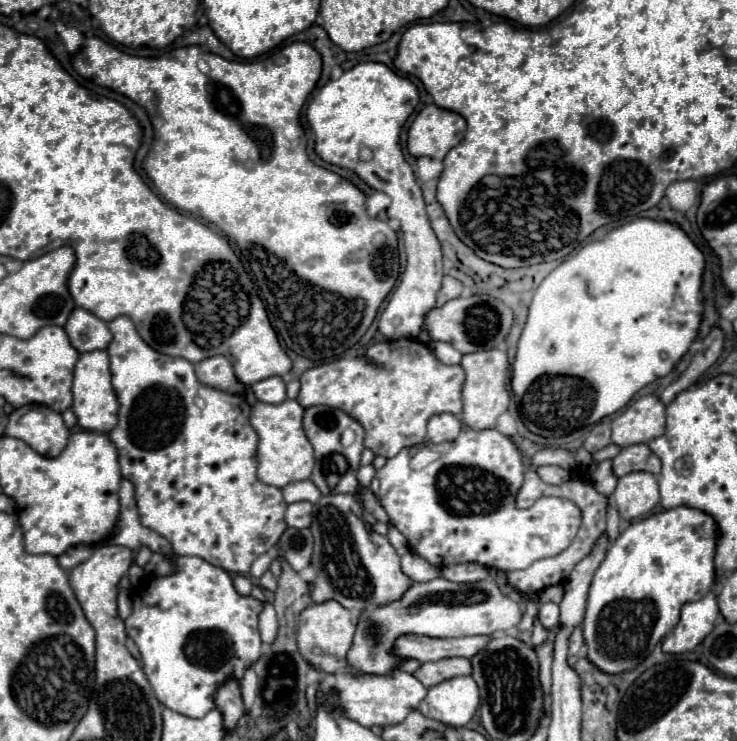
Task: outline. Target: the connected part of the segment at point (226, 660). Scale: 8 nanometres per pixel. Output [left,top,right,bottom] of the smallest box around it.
[124,557,264,717]

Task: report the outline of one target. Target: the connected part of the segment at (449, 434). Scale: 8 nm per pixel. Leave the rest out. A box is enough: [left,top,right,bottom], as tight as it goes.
[428,413,462,443]

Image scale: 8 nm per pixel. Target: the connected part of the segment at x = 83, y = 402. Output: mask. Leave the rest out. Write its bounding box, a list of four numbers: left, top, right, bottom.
[74,351,118,433]

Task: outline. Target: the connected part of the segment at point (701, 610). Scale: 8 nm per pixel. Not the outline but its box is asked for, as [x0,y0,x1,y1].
[664,591,718,653]

